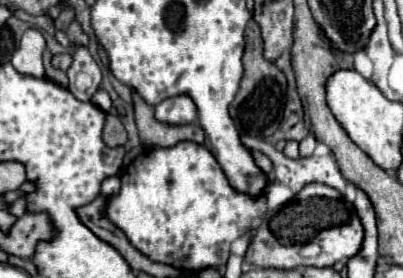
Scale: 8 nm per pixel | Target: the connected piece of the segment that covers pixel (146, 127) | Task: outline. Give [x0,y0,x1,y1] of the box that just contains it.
[131,90,205,148]

